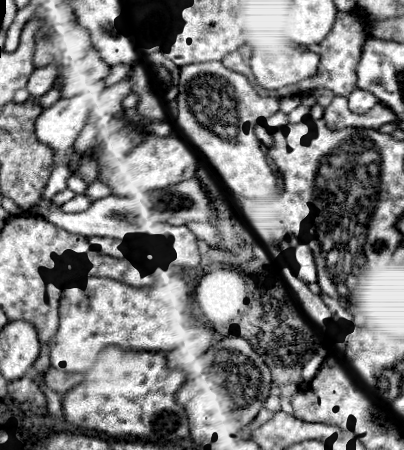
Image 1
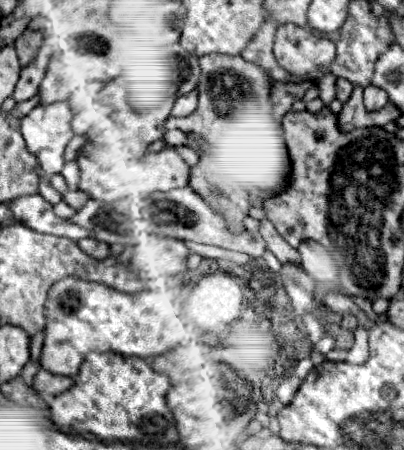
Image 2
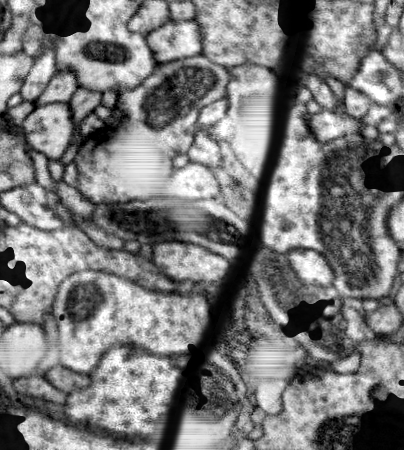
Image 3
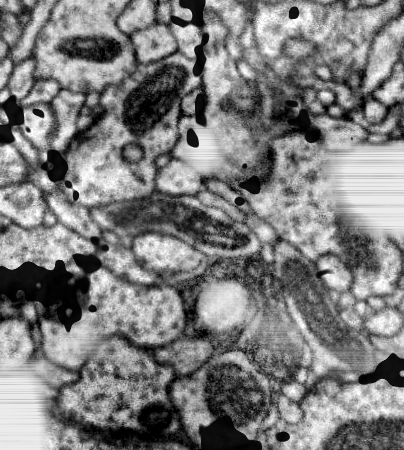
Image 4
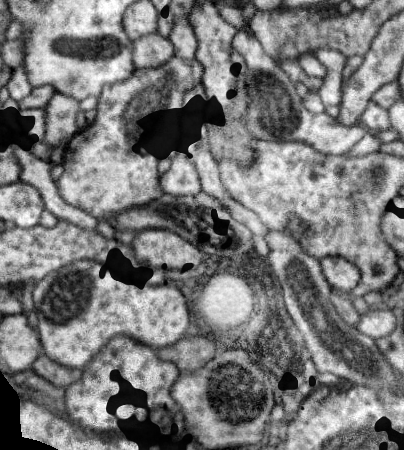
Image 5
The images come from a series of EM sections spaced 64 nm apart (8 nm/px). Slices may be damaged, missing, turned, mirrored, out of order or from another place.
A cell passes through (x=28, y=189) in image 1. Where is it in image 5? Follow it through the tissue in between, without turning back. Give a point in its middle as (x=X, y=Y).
(x=6, y=169)

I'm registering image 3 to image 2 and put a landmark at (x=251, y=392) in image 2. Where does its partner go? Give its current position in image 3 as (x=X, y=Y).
(x=231, y=393)

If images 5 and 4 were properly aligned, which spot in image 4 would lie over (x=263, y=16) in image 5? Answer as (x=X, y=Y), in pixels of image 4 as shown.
(x=263, y=16)

